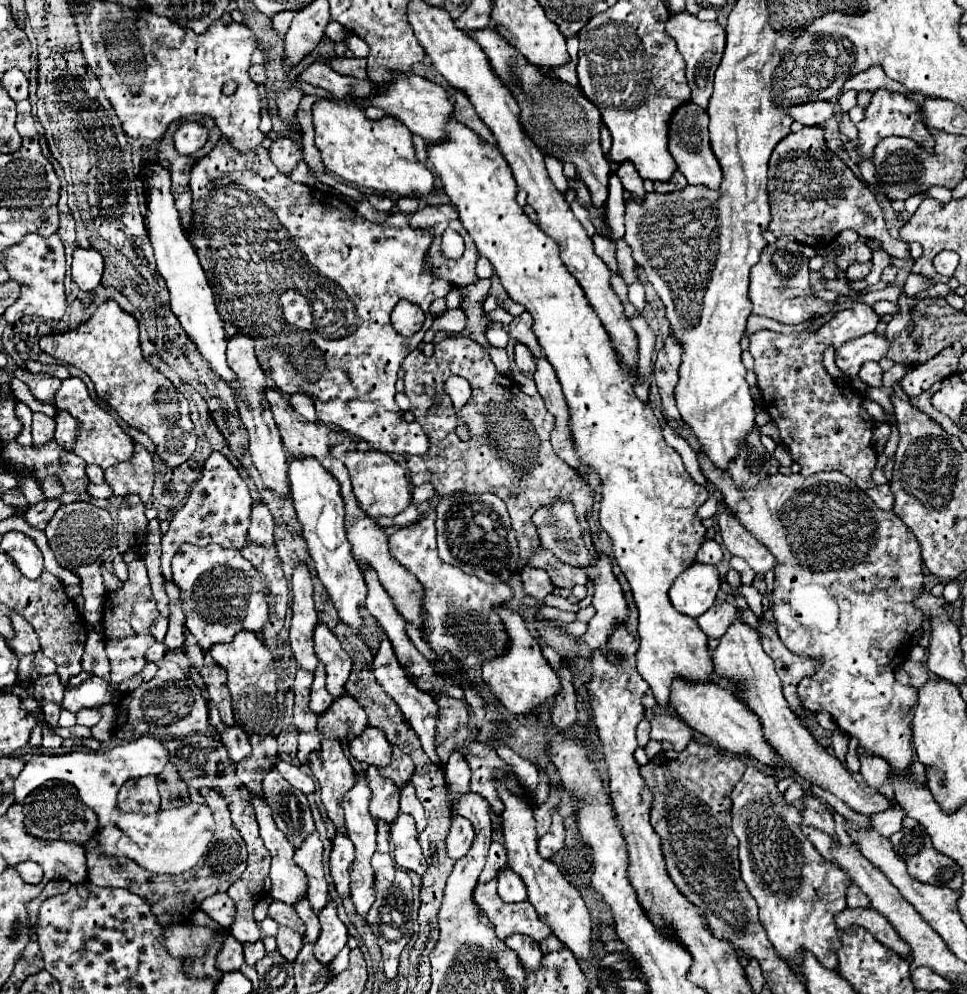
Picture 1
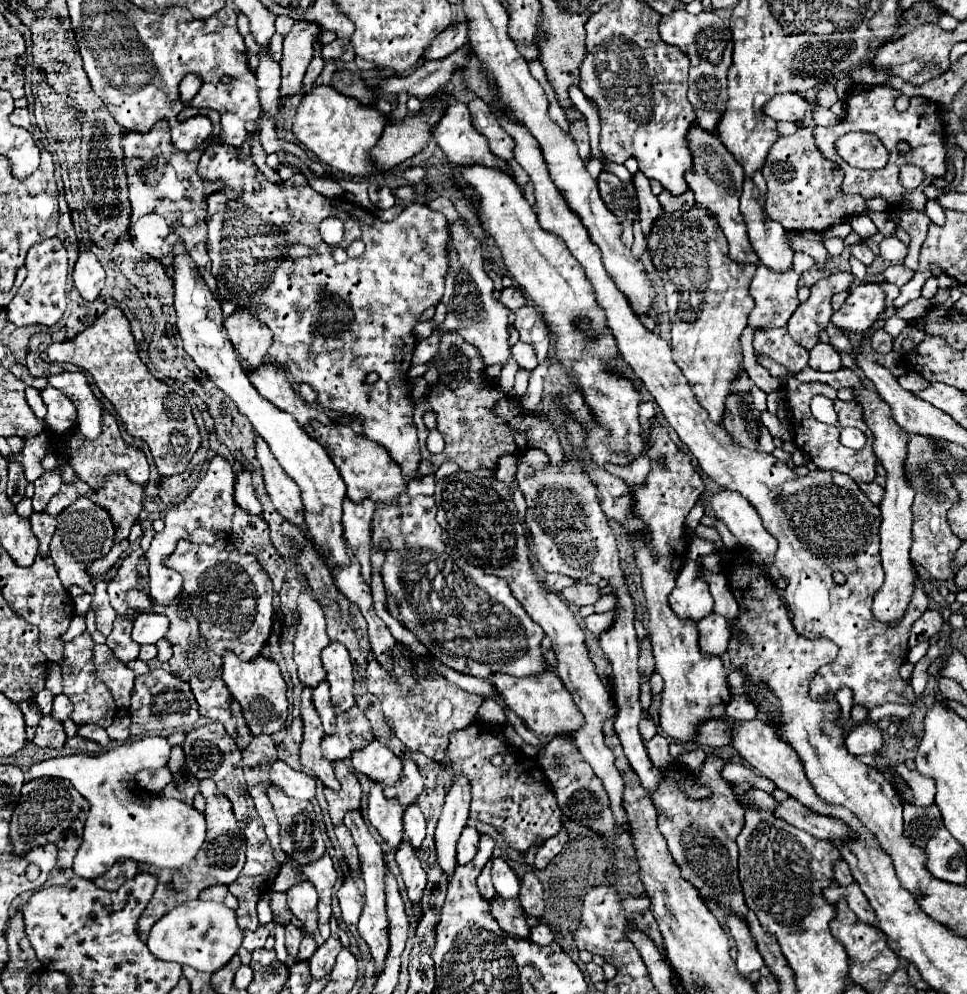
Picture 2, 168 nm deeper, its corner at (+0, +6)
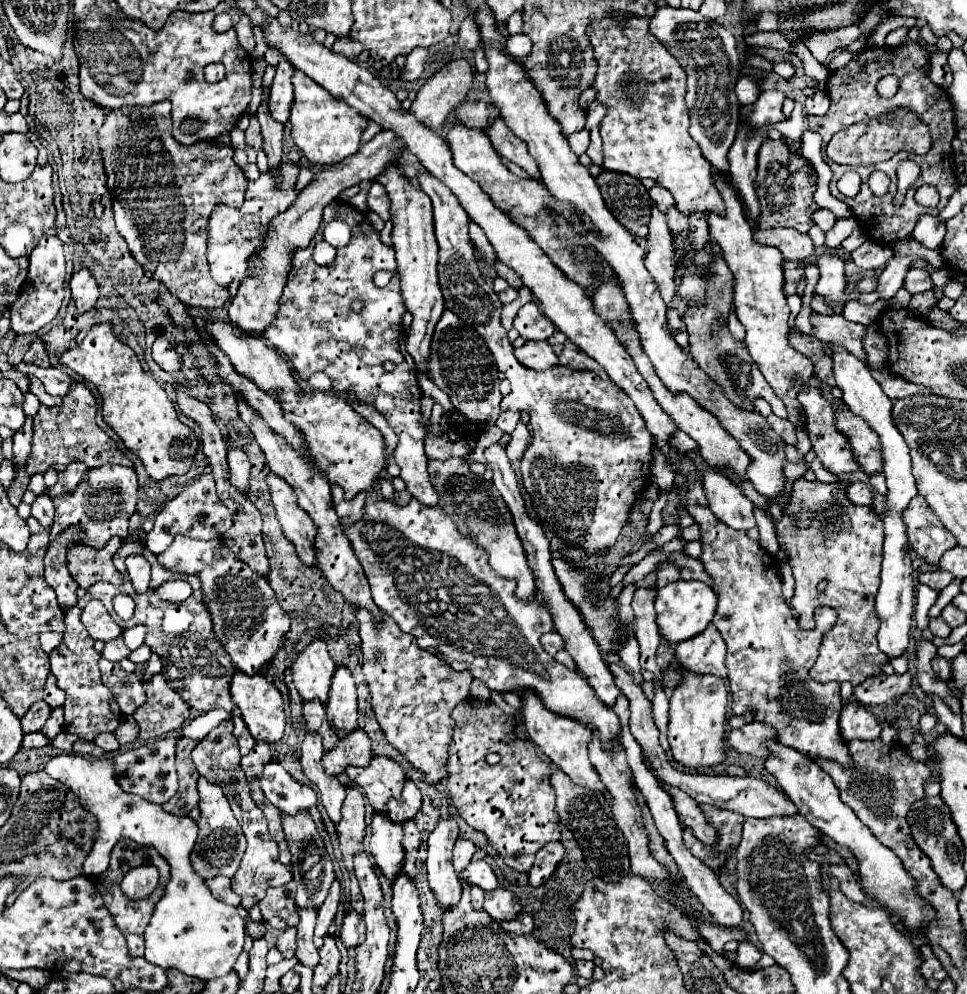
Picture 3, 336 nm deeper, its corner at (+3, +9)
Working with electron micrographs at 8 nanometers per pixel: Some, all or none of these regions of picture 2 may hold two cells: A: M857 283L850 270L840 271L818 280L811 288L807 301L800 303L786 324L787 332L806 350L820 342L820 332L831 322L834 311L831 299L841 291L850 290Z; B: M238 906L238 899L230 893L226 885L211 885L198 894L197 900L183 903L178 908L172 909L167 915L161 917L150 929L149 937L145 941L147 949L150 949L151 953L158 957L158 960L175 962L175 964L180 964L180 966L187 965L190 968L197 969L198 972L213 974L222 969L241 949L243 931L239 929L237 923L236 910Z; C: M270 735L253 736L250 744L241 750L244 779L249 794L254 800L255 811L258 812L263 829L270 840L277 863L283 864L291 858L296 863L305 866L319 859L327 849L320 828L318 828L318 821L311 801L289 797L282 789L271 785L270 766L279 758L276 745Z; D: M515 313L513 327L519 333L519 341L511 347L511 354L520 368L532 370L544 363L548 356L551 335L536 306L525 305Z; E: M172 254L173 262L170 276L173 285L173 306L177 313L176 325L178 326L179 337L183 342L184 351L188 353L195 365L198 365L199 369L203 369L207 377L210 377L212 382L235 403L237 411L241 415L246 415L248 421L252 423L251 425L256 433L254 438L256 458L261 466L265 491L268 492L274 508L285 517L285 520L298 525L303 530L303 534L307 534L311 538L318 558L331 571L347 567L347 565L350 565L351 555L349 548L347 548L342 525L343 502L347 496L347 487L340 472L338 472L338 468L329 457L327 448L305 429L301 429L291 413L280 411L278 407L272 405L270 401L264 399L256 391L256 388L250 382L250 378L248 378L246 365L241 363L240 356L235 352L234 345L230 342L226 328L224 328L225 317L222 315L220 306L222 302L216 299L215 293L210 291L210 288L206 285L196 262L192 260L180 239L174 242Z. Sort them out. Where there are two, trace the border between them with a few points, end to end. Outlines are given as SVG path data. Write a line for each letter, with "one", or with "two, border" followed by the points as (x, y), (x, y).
A: one
B: two, border (197, 900), (221, 902), (235, 910)
C: two, border (270, 784), (266, 789), (266, 793), (279, 827), (279, 847), (289, 857)
D: two, border (519, 341), (526, 342), (533, 348), (538, 363)
E: two, border (256, 434), (261, 436), (279, 466), (298, 487), (303, 509), (303, 523), (307, 533)

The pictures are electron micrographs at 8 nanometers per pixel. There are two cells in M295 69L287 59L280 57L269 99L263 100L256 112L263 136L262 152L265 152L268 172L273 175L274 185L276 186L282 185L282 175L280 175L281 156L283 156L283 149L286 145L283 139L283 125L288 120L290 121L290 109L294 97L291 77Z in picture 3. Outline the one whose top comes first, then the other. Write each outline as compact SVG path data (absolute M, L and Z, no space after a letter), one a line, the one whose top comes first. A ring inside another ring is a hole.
M280 57L278 66L276 66L277 73L267 100L271 117L281 124L290 121L290 109L294 97L291 77L295 69L287 59Z
M266 100L261 102L257 108L256 117L261 124L261 134L263 136L263 149L268 161L268 172L273 175L274 185L282 185L282 175L280 175L280 168L282 166L281 156L283 156L283 149L286 143L283 139L283 125L276 122L271 117L268 103Z

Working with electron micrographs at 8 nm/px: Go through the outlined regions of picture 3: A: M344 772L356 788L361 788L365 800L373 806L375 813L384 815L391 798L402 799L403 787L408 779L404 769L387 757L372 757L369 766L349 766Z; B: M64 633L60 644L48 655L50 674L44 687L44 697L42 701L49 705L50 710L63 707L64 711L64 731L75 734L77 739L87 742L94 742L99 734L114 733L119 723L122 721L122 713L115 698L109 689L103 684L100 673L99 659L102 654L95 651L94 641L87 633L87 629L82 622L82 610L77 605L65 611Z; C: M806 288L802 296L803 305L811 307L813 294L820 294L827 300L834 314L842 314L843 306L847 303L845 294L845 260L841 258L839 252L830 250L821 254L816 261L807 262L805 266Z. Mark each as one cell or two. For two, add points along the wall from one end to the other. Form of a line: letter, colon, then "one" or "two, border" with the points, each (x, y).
A: one
B: two, border (50, 672), (55, 679), (56, 685), (64, 694), (63, 706)
C: two, border (816, 263), (820, 274), (814, 286), (816, 292)

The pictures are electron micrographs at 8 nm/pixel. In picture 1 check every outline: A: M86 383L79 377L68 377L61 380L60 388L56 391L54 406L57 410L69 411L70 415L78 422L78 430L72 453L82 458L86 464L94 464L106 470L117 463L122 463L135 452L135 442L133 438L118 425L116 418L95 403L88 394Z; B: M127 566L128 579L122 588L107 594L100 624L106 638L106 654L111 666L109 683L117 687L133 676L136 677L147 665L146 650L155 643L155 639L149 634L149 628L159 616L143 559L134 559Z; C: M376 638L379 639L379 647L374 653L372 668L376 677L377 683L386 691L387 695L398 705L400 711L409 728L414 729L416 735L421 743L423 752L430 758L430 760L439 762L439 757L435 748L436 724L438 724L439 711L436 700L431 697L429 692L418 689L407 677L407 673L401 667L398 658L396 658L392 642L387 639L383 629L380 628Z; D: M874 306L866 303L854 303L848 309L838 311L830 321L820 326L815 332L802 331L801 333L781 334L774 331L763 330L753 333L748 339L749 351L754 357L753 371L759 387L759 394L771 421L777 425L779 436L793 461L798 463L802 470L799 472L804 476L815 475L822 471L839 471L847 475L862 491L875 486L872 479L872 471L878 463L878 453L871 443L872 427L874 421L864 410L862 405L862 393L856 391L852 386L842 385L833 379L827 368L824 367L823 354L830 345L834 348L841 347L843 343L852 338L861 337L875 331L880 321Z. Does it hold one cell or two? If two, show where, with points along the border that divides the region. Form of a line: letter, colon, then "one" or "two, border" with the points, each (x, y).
A: one
B: one
C: one
D: one

